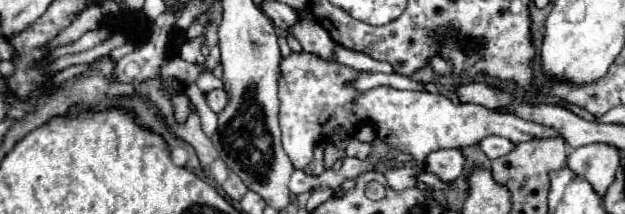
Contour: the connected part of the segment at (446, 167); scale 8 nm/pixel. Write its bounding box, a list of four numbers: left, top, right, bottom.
[424,149,466,181]

